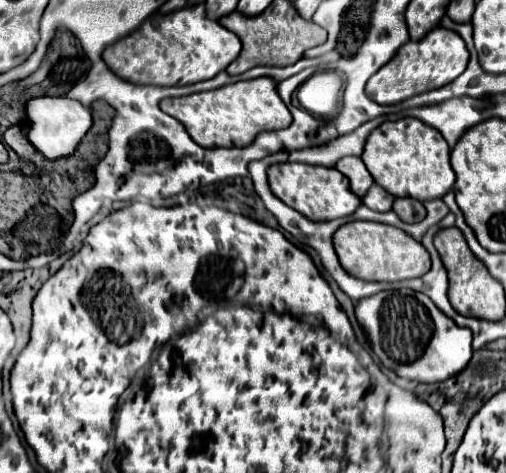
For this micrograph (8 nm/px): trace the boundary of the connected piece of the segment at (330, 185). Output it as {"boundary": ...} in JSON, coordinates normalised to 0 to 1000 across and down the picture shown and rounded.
{"boundary":[[[551,345],[528,357],[528,378],[540,412],[547,412],[563,433],[579,438],[583,446],[599,450],[607,463],[619,467],[654,467],[670,459],[694,455],[709,433],[713,421],[694,404],[686,374],[678,374],[658,353],[630,353],[607,345]]]}

